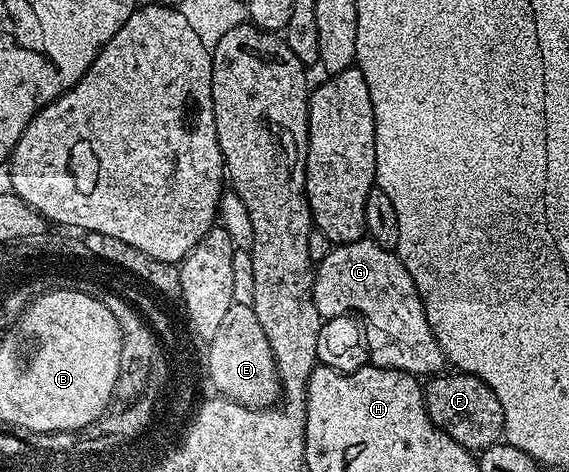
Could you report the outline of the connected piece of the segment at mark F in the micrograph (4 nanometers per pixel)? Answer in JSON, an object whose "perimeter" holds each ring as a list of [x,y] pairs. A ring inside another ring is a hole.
{"perimeter":[[[452,371],[448,374],[435,374],[423,384],[423,401],[429,418],[453,442],[457,442],[468,452],[478,454],[483,449],[500,443],[503,440],[503,423],[505,414],[497,394],[481,382],[481,378],[469,375],[468,372]]]}

